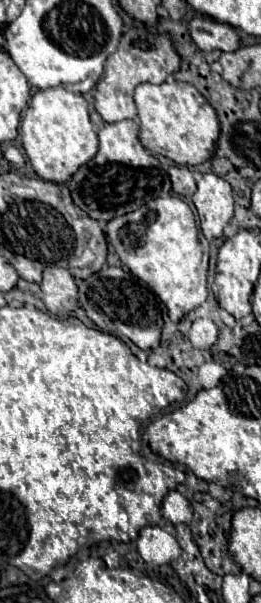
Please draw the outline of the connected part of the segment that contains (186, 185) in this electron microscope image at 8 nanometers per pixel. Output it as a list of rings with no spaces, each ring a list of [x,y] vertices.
[[[171,166],[169,176],[171,176],[171,182],[173,182],[173,190],[179,196],[193,196],[195,194],[195,190],[197,190],[195,178],[185,166]]]

